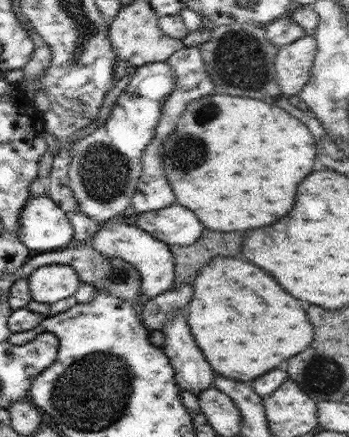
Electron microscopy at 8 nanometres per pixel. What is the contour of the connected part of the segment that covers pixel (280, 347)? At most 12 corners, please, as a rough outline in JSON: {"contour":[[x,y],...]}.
{"contour":[[212,258],[188,324],[222,376],[310,346],[298,298],[252,262]]}

